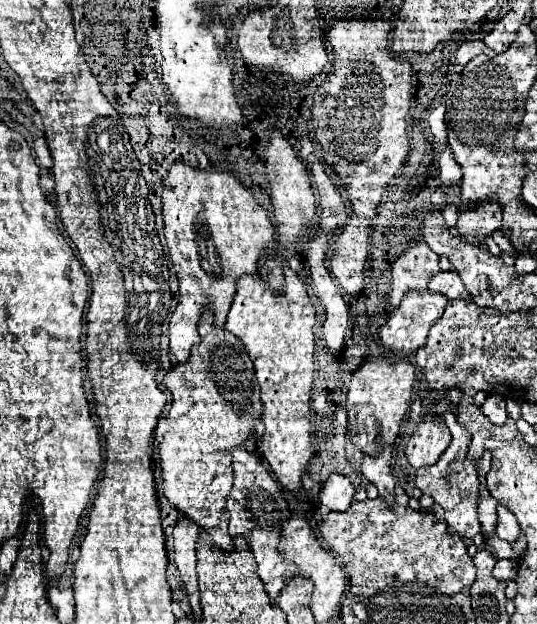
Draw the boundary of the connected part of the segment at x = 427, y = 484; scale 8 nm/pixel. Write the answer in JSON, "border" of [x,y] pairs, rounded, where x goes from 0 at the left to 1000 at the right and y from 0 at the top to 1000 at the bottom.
{"border":[[[832,657],[832,663],[825,663],[825,673],[840,692],[840,712],[836,718],[825,724],[825,731],[806,744],[806,747],[791,747],[788,753],[777,753],[777,766],[773,766],[773,779],[803,795],[810,801],[810,808],[818,808],[829,817],[829,837],[836,843],[840,853],[855,856],[858,862],[885,862],[896,853],[896,837],[888,830],[888,814],[892,814],[892,769],[888,769],[888,756],[881,750],[881,740],[870,737],[870,715],[877,708],[877,696],[870,696],[870,689],[862,689],[862,683],[855,683],[855,676],[844,667],[844,657]]]}

